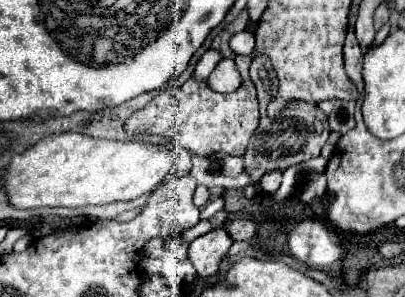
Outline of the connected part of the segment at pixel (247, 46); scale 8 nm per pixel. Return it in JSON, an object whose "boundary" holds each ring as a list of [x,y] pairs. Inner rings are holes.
{"boundary":[[[243,30],[239,34],[233,34],[231,48],[233,48],[235,54],[251,54],[253,48],[255,48],[255,36],[247,30]]]}

